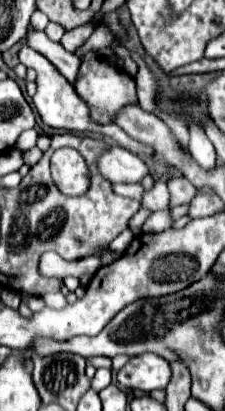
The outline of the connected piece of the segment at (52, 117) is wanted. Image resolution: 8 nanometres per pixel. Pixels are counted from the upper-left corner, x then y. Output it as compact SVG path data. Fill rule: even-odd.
M22 47L20 53L20 63L24 63L26 67L32 67L36 69L38 73L38 79L36 79L36 85L38 85L38 91L36 95L32 97L34 101L34 107L38 109L42 121L54 129L60 129L60 131L72 131L72 133L96 133L96 135L102 135L102 137L110 137L114 143L118 143L120 147L128 149L130 153L138 155L140 159L148 161L152 157L152 145L144 145L132 137L128 137L124 131L118 129L118 125L98 125L92 117L90 117L90 109L88 105L78 97L78 93L72 89L72 85L68 85L68 81L64 81L64 75L46 59L42 57L40 53L36 53L34 49L30 47Z

